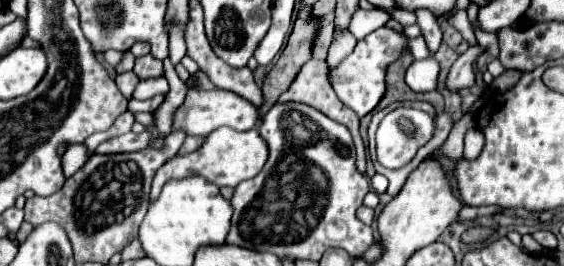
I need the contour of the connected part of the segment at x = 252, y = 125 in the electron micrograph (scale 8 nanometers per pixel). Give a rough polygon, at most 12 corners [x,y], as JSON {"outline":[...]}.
{"outline":[[189,89],[173,131],[207,137],[221,125],[257,129],[257,107],[223,91]]}

